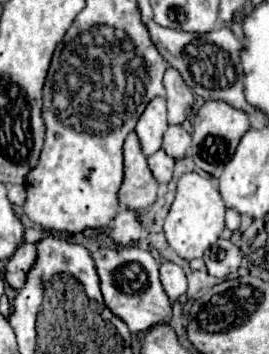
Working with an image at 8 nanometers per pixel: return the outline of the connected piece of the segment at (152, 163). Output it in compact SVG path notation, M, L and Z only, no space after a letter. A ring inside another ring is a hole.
M160 148L158 152L154 152L152 156L148 156L148 166L154 174L154 178L160 184L168 184L172 178L172 168L174 168L174 160Z

